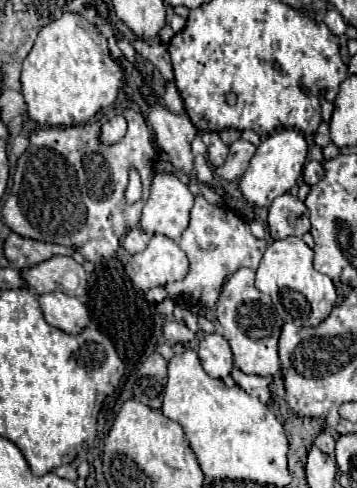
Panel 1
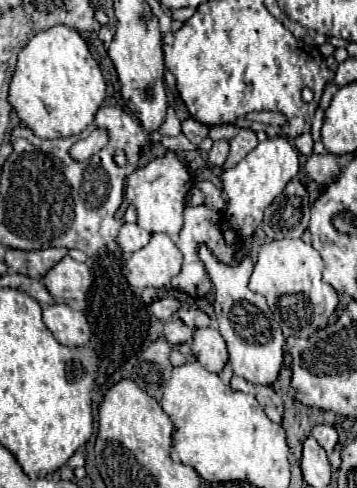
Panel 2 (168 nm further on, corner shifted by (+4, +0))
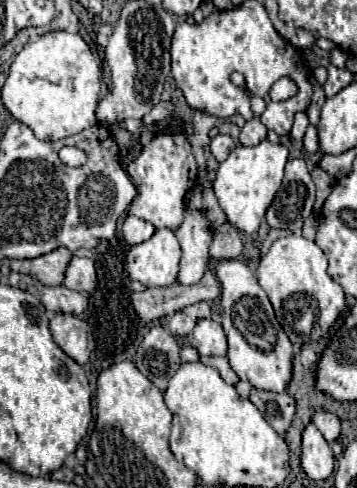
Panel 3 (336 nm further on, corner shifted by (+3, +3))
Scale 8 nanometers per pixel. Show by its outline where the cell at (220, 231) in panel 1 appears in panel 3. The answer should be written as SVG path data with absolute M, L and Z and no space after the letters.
M186 210L184 222L176 230L176 238L182 248L178 282L186 286L196 284L210 262L208 248L212 242L212 230L206 216L200 210Z

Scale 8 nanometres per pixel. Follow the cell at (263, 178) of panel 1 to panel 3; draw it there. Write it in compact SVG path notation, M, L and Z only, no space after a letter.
M264 140L252 148L246 148L246 146L234 148L230 156L218 166L216 178L214 178L214 194L228 222L234 228L246 234L252 234L260 228L260 222L264 220L264 214L272 204L280 188L280 182L284 178L286 160L288 160L288 150L282 144L274 146L268 140Z

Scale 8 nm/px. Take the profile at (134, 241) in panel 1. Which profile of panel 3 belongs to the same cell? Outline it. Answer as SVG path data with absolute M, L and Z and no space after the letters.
M126 216L122 226L122 234L124 240L134 246L134 244L140 244L144 240L148 240L152 234L154 234L154 226L142 218L136 218L136 216Z

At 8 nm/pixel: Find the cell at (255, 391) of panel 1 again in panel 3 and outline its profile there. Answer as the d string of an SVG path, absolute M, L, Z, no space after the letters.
M238 382L236 390L242 398L248 398L266 418L266 422L284 436L290 428L290 422L294 418L294 398L290 394L276 394L276 392L264 392L256 390L254 386L248 386L248 382Z

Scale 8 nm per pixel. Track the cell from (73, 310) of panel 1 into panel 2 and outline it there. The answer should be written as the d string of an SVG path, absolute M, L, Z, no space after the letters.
M51 303L43 307L43 321L55 339L67 347L87 345L91 337L91 327L87 317L69 307L67 303Z

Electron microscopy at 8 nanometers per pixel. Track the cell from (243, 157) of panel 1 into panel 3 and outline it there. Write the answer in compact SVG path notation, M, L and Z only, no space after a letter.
M252 118L252 120L248 120L248 122L244 124L244 128L240 130L240 142L242 142L244 146L256 146L256 144L260 144L262 140L266 140L266 134L268 134L266 126L264 126L258 118Z

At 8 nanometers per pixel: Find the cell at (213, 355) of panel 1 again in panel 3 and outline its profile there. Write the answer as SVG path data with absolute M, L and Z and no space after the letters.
M198 320L192 332L192 346L202 356L226 356L226 334L214 320Z

